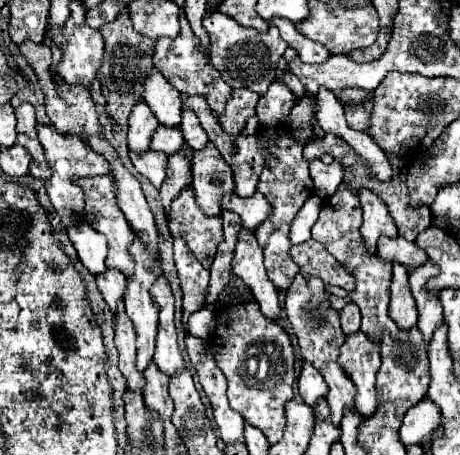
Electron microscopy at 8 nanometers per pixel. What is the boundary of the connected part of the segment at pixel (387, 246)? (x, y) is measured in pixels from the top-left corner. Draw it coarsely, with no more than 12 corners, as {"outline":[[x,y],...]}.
{"outline":[[381,236],[377,254],[413,270],[427,260],[415,242]]}

